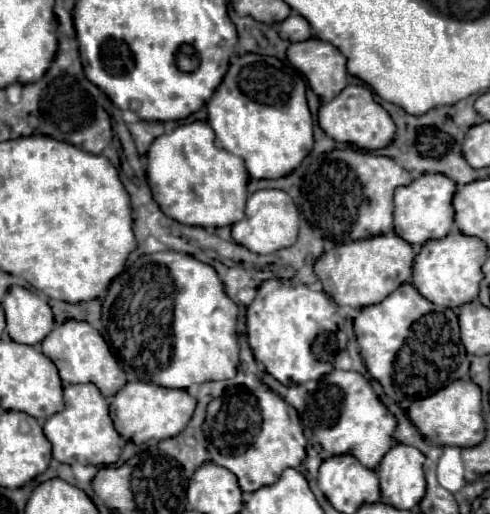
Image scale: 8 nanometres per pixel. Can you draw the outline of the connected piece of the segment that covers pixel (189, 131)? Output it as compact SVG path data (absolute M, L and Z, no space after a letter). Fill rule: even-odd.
M207 121L181 125L173 133L159 135L147 151L147 179L161 211L179 223L225 227L245 217L249 173L243 159L215 147L215 135Z

